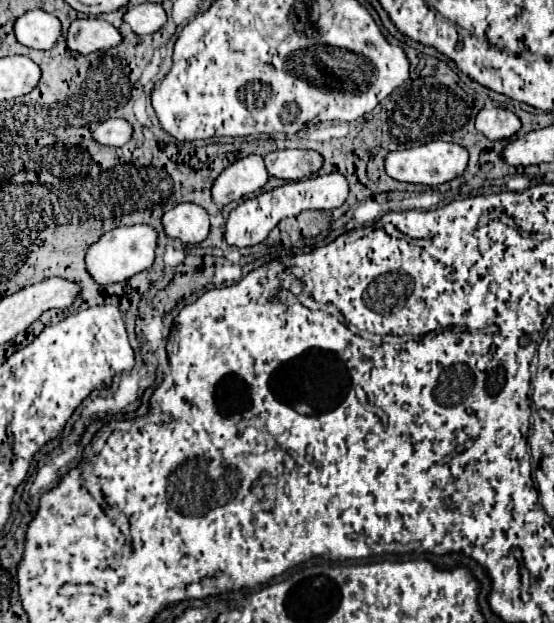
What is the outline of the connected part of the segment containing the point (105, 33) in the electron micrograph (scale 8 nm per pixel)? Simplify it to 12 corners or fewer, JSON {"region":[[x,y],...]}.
{"region":[[100,17],[76,19],[68,47],[106,51],[122,43],[120,31]]}

